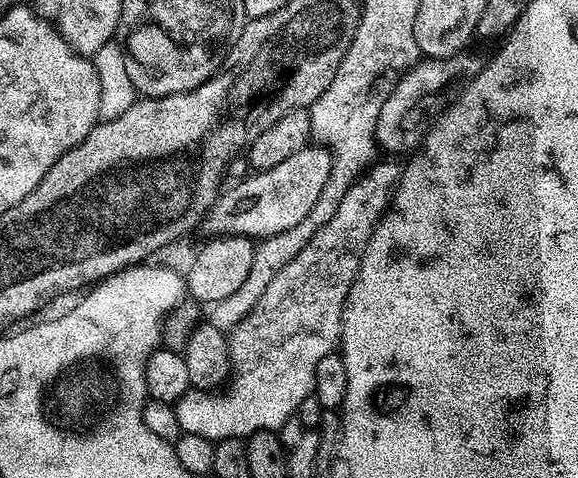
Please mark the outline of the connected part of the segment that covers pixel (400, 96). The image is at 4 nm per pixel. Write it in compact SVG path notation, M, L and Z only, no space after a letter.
M468 53L459 55L451 55L448 59L429 59L417 62L415 67L409 69L399 81L396 82L396 88L390 93L390 97L386 97L386 101L382 105L382 109L378 113L378 121L376 122L376 146L381 152L387 153L392 157L400 157L403 151L411 152L413 149L419 148L424 142L426 134L425 128L408 127L408 115L412 115L416 111L416 102L424 99L429 95L430 98L444 99L449 98L448 90L452 87L456 75L460 75L463 71L472 73L477 70L478 63L468 56Z

